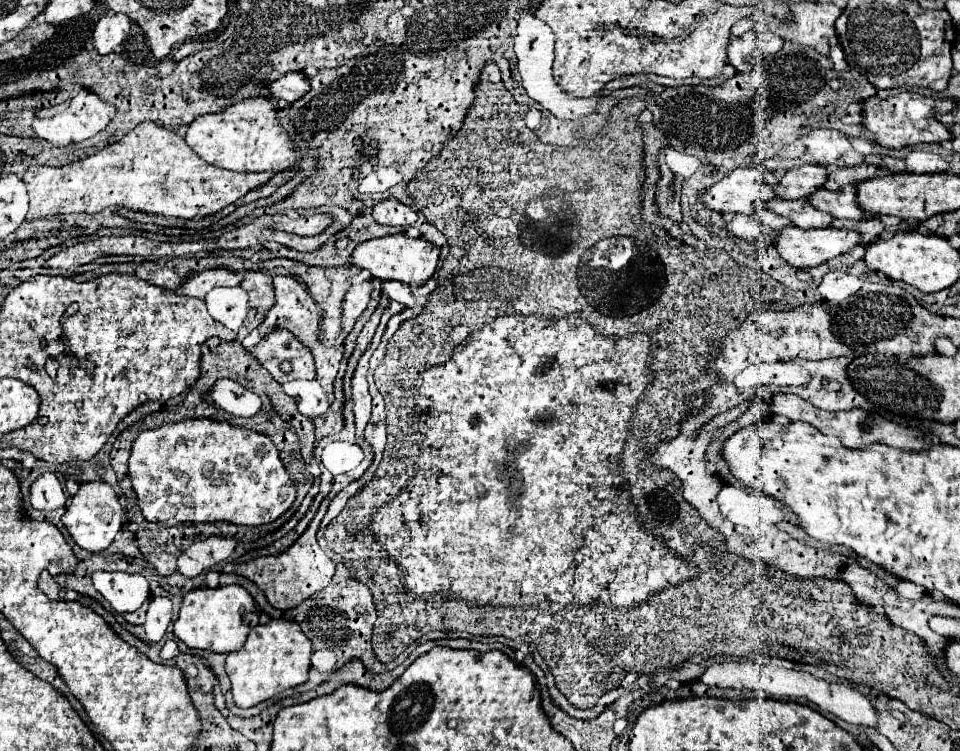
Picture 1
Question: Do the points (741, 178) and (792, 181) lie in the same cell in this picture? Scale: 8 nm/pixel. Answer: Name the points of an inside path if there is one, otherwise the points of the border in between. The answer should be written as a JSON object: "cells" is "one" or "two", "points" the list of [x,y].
{"cells":"two","points":[[776,198],[775,186],[779,184],[780,175]]}

